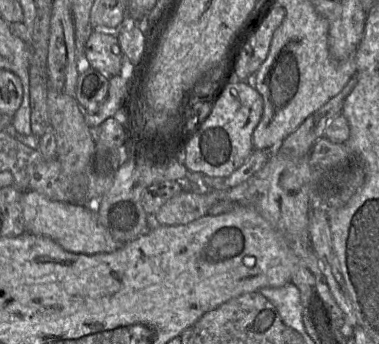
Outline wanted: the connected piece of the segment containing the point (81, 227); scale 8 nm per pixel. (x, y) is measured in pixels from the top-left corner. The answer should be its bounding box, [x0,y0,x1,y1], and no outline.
[21,190,121,255]

